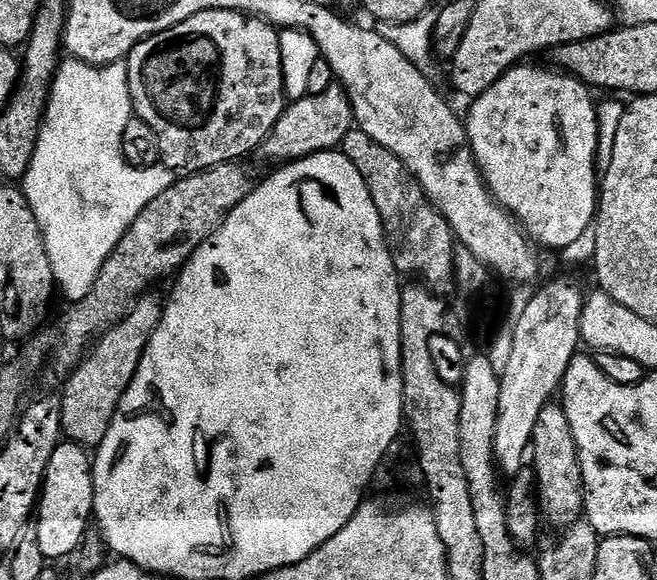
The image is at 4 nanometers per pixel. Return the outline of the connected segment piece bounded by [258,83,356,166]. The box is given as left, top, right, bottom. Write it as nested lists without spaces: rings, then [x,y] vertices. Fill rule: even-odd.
[[[339,83],[332,84],[323,94],[304,96],[301,100],[291,101],[285,107],[282,118],[274,130],[262,142],[258,156],[264,160],[273,160],[273,165],[283,166],[303,156],[312,156],[315,152],[331,152],[343,145],[346,134],[354,130],[356,115],[346,89]]]

